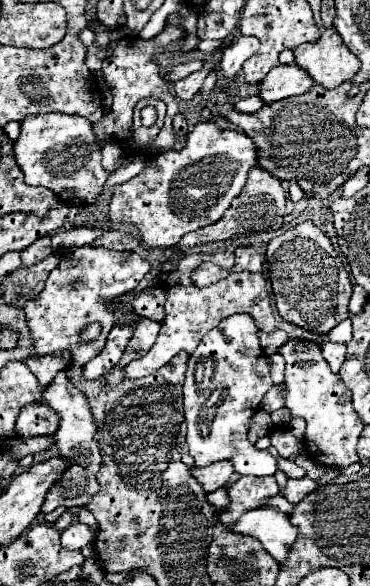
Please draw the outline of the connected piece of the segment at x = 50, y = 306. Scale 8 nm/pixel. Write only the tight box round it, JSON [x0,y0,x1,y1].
[24,247,150,365]

